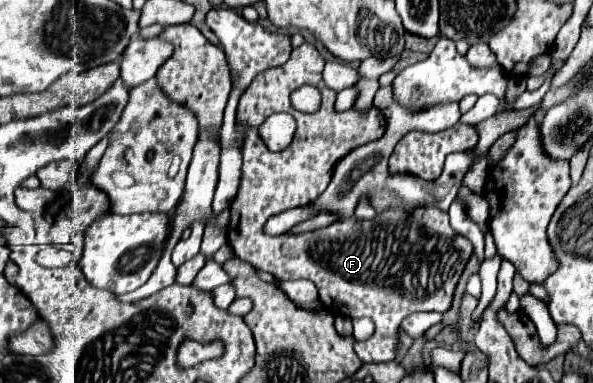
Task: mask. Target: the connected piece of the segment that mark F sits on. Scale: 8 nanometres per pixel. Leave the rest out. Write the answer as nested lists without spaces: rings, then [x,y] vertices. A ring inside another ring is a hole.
[[[304,42],[302,46],[294,48],[286,64],[260,72],[260,76],[256,76],[256,80],[252,80],[252,84],[240,96],[236,124],[246,128],[242,142],[242,176],[240,188],[230,204],[226,236],[230,246],[236,248],[236,256],[250,262],[254,268],[270,272],[278,280],[312,280],[326,310],[348,318],[372,318],[376,326],[374,334],[367,341],[356,341],[354,350],[366,364],[390,362],[396,358],[400,346],[398,330],[406,316],[414,312],[444,313],[450,310],[454,288],[466,268],[466,262],[474,254],[474,246],[468,238],[452,230],[446,212],[440,212],[432,206],[420,206],[412,212],[386,210],[372,220],[356,220],[352,216],[326,228],[302,234],[268,236],[264,232],[264,224],[270,216],[316,200],[330,184],[336,160],[342,160],[360,144],[378,140],[386,130],[384,116],[376,106],[370,106],[364,112],[354,108],[336,112],[334,100],[338,92],[324,84],[322,68],[324,58],[316,46]],[[304,84],[312,84],[322,92],[322,108],[314,114],[298,112],[290,102],[290,94]],[[274,112],[288,112],[298,124],[292,144],[280,154],[270,152],[258,136],[260,122]],[[398,236],[412,236],[414,248],[420,252],[416,252],[414,258],[404,258],[400,250],[392,250],[396,248]],[[424,242],[430,242],[430,250],[422,248]],[[404,262],[416,262],[416,286],[404,280]],[[420,264],[426,264],[426,268],[432,270],[432,290],[428,290],[418,278]]]

